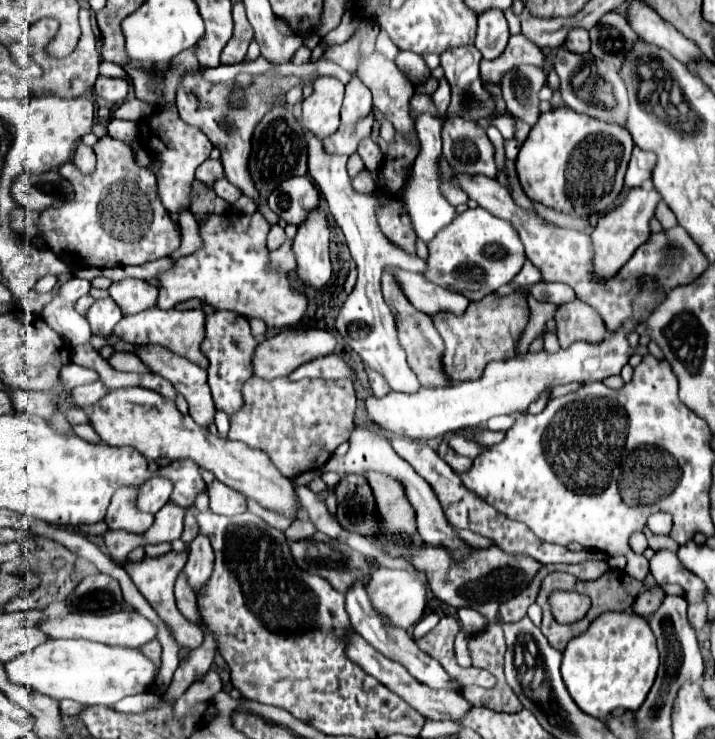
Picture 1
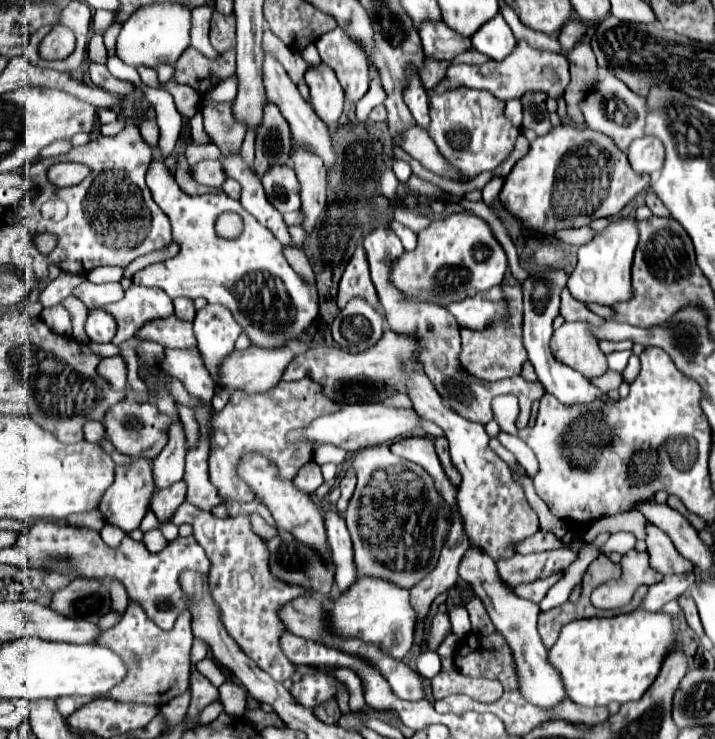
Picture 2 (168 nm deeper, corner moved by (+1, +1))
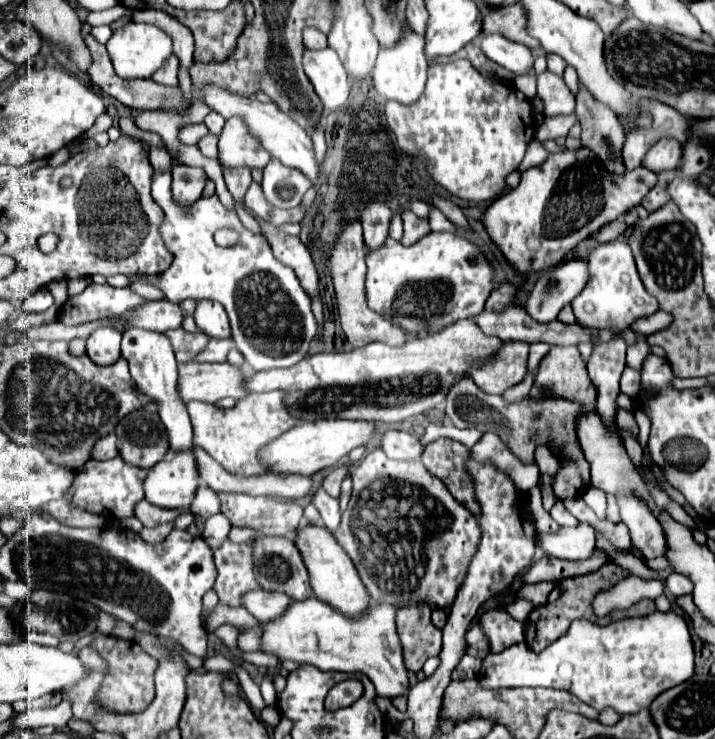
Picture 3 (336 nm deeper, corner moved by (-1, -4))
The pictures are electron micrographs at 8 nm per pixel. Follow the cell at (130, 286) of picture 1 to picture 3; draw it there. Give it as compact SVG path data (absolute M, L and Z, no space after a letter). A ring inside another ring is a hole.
M159 300L159 302L147 302L121 318L129 318L129 326L145 328L145 330L157 330L157 332L167 332L173 328L181 328L185 312L179 308L179 304L171 304L169 300Z

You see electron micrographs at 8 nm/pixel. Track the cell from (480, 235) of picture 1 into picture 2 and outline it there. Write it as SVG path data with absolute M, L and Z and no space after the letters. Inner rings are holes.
M453 213L445 219L431 221L431 225L419 233L415 251L405 251L399 261L395 261L391 281L403 291L403 295L407 295L407 299L447 305L455 299L469 297L469 293L501 285L507 265L507 255L501 243L481 217Z

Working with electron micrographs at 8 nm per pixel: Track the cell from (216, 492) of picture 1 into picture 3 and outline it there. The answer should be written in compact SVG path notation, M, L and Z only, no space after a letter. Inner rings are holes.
M265 392L265 394L249 394L233 408L219 408L215 404L205 402L189 402L187 412L193 424L193 444L205 450L211 458L215 458L225 470L237 476L259 476L265 474L261 464L257 464L257 448L281 436L281 432L293 428L297 418L289 416L283 404L285 392Z

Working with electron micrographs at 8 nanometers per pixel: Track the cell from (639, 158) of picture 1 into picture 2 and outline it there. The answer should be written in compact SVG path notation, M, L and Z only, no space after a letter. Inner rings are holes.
M641 137L635 139L627 151L631 169L639 175L655 175L663 167L663 143L659 139Z

